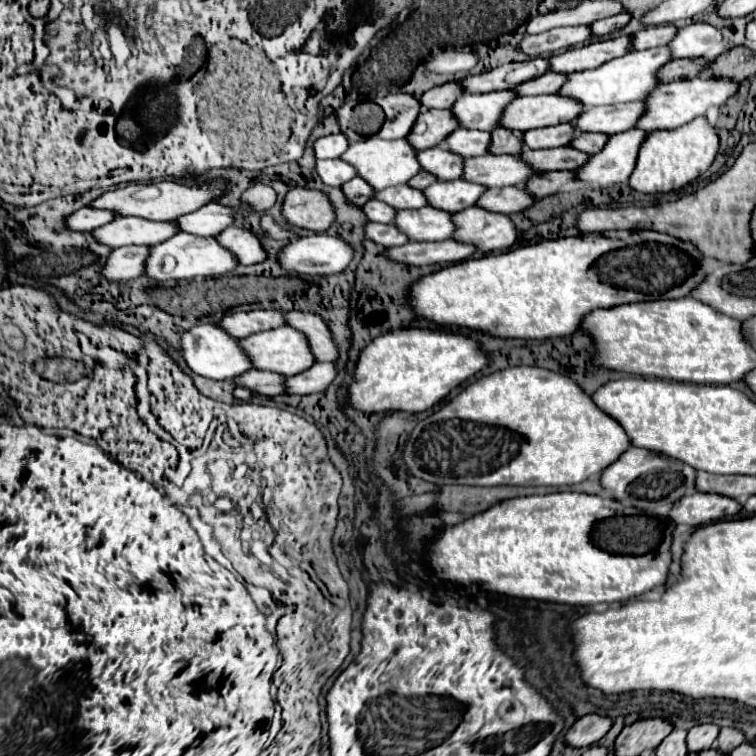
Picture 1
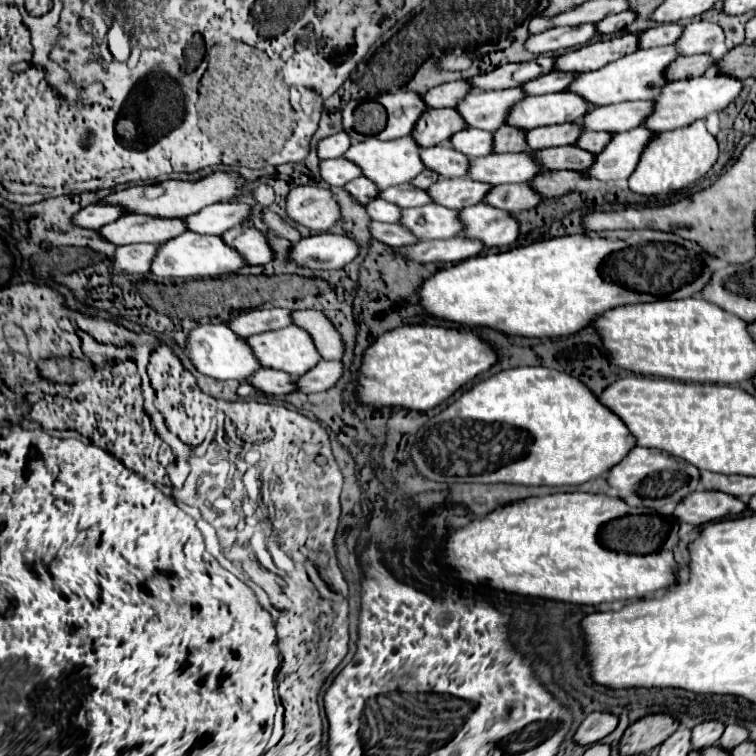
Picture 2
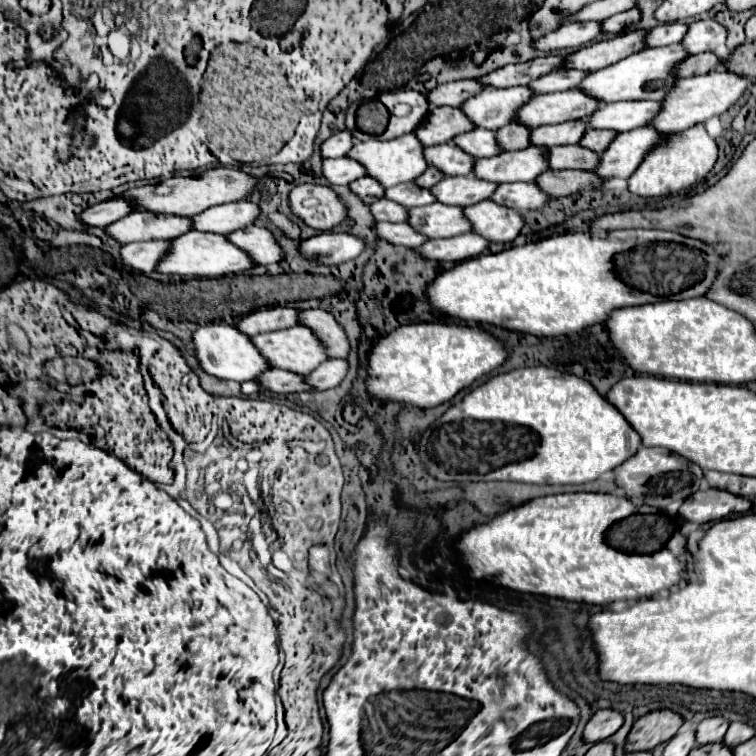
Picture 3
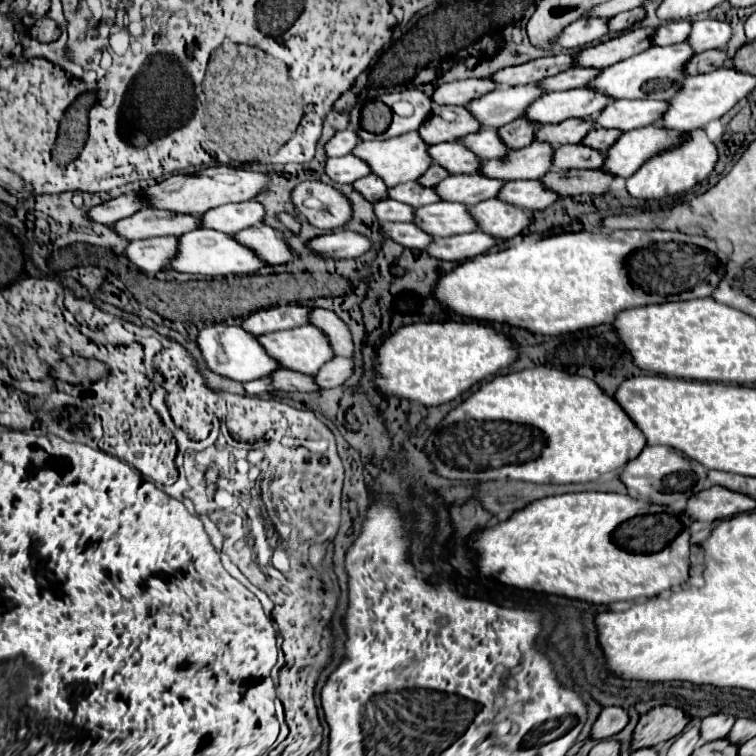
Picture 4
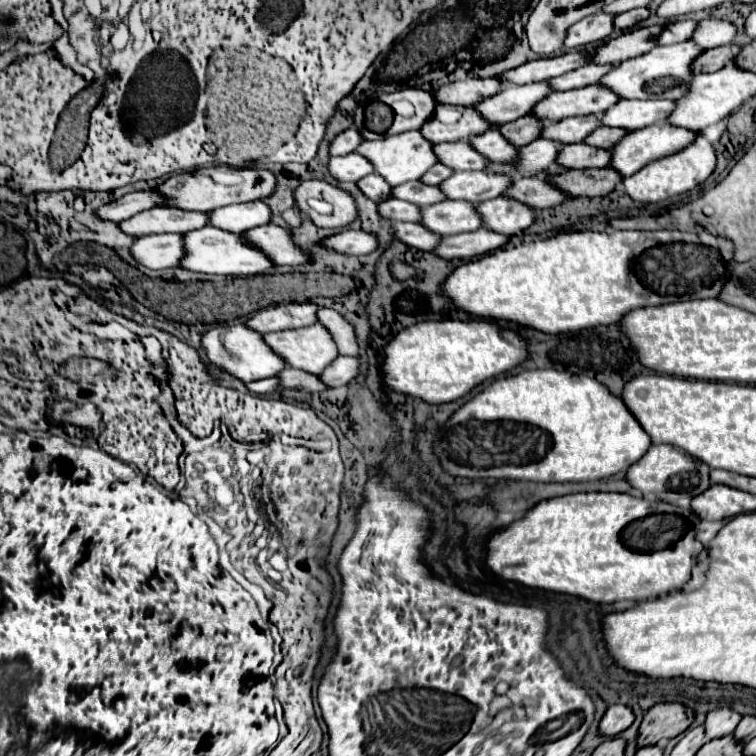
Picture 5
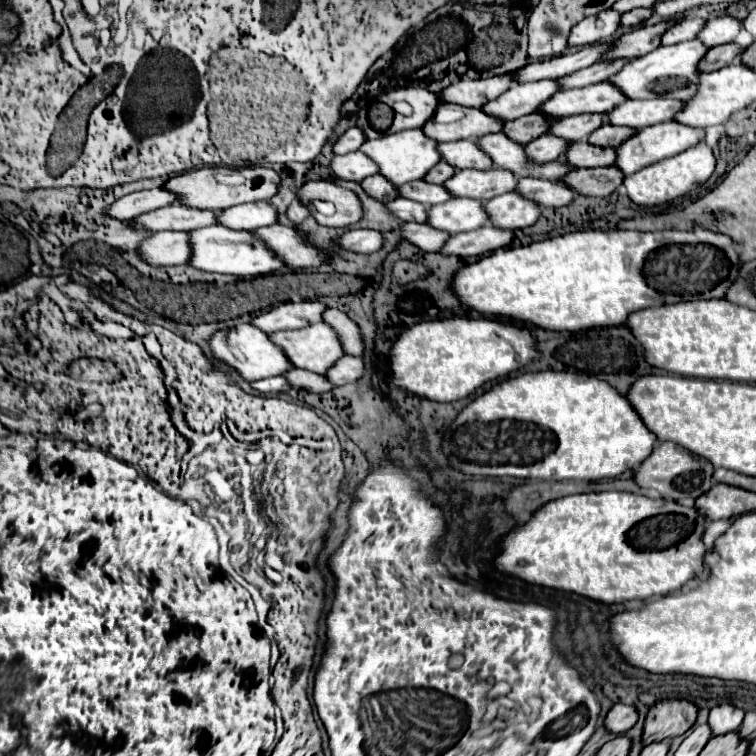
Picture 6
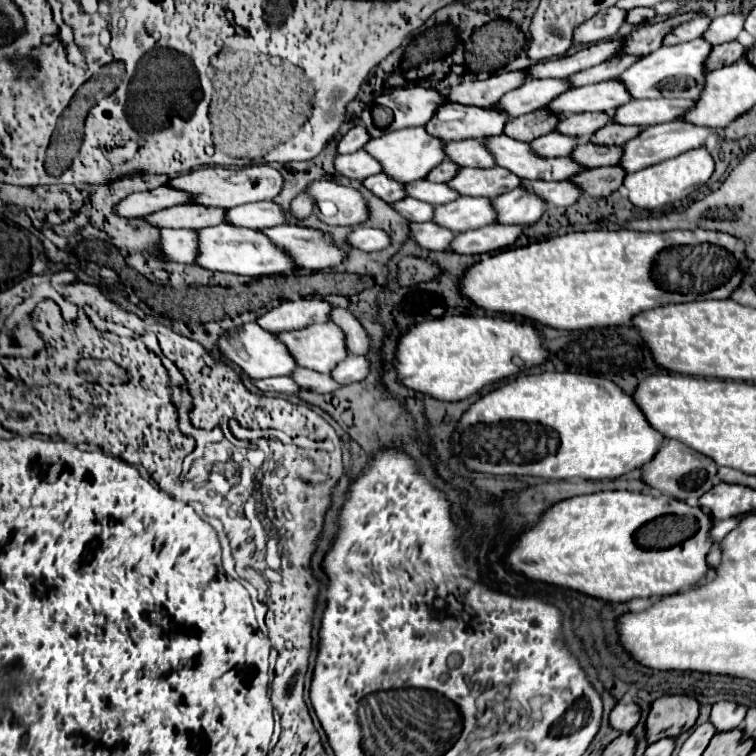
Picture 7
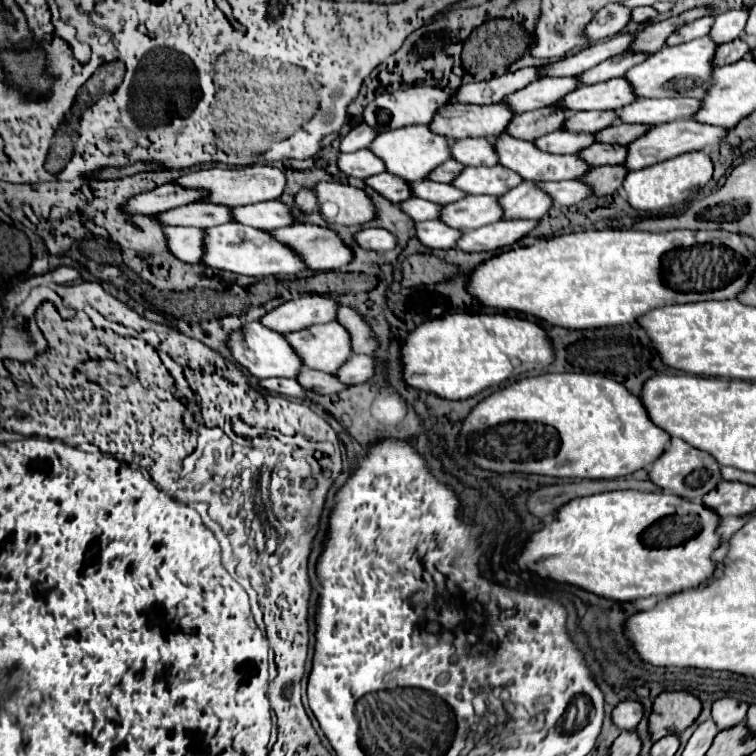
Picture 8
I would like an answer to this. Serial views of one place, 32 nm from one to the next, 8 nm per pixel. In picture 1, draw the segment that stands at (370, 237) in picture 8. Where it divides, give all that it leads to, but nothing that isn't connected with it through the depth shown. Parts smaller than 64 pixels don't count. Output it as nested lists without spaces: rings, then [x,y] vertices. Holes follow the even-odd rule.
[[[312,234],[290,242],[280,254],[280,264],[288,270],[316,276],[342,272],[352,258],[354,250],[346,240],[328,234]]]

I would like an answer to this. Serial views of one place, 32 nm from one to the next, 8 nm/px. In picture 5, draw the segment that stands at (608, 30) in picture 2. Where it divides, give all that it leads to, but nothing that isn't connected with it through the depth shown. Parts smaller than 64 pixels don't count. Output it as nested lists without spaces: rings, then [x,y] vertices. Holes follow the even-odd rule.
[[[648,8],[628,10],[628,12],[624,12],[624,14],[620,14],[620,16],[616,18],[616,28],[620,28],[620,30],[624,30],[624,28],[634,28],[634,26],[638,26],[642,20],[646,20],[648,16],[650,16]]]

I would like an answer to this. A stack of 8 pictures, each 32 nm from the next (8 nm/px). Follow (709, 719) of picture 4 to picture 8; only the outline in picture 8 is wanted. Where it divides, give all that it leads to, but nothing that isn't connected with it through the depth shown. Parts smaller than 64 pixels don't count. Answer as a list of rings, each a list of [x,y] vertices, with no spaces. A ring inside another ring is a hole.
[[[724,696],[724,698],[714,702],[712,718],[718,724],[718,728],[724,730],[724,728],[732,728],[732,726],[744,722],[746,720],[746,710],[748,710],[746,702],[738,702],[736,698]]]

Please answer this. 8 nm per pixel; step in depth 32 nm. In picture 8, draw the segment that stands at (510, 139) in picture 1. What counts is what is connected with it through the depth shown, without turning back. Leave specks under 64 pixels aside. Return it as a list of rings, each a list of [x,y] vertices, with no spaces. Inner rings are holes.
[[[548,106],[532,112],[518,114],[510,120],[506,132],[520,140],[538,140],[544,134],[550,134],[552,130],[560,130],[566,120],[566,108],[564,106]]]

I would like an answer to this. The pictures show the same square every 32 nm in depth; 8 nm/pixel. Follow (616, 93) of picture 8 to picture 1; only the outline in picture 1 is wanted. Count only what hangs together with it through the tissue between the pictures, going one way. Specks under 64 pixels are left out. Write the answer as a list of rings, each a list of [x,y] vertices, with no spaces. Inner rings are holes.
[[[546,94],[546,96],[522,96],[516,98],[500,120],[500,126],[514,128],[514,132],[526,132],[542,126],[556,126],[562,122],[572,122],[584,106],[580,100],[572,100],[570,96]]]

